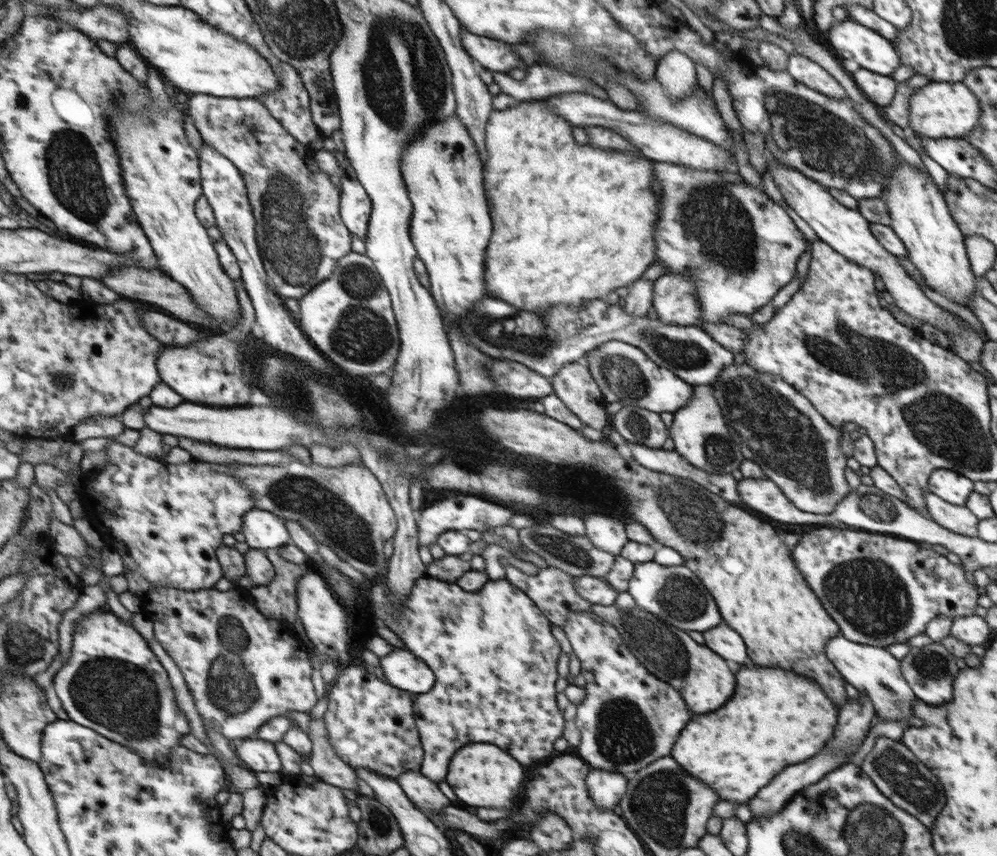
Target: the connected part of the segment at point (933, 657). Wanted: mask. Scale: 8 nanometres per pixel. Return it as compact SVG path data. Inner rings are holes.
M932 643L924 648L910 646L908 654L901 660L901 668L906 681L909 682L920 700L937 705L947 703L952 699L952 681L958 675L959 668L956 658L942 644Z

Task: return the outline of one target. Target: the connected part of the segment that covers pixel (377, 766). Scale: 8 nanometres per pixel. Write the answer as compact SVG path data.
M362 665L346 667L327 694L329 706L324 716L330 740L350 767L362 767L393 780L406 771L421 770L425 753L420 730L416 730L416 716L412 716L415 694L368 676Z

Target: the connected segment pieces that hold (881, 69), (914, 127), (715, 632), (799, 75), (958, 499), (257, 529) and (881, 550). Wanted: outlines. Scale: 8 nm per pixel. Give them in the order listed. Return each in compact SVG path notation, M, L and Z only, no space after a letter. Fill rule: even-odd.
M851 18L841 23L835 22L829 31L828 47L834 50L841 60L853 60L860 65L860 68L888 77L892 77L894 70L901 65L896 46L887 37L882 37L880 33L866 28L865 25L858 24L857 21L853 21Z
M962 81L958 83L931 82L927 86L918 89L917 94L908 102L908 119L910 119L908 130L916 131L916 133L930 138L960 137L968 134L978 126L981 114L981 102L977 100L970 88Z
M722 624L722 628L712 628L710 632L704 632L702 636L706 640L706 646L714 648L714 652L718 652L724 660L732 660L738 664L752 664L750 656L746 654L746 646L742 638L738 636L738 632L734 632L726 624Z
M801 55L789 56L786 71L798 83L824 94L826 97L832 97L835 100L847 99L848 94L845 88L840 86L840 82L832 74L816 61L809 60L808 57Z
M944 468L933 472L929 484L929 492L958 507L966 507L969 497L976 491L976 484L969 477Z
M255 509L246 515L242 535L253 549L280 549L295 542L286 520L270 510Z
M816 528L801 537L794 547L793 560L824 607L838 624L842 624L840 635L850 641L886 649L897 643L908 644L911 638L925 633L928 624L938 615L954 618L975 614L978 592L966 580L964 570L934 550L922 550L915 542L898 540L892 535L838 528Z

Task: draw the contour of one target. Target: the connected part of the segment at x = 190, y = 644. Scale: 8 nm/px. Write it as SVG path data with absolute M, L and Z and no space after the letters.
M152 586L150 591L142 598L142 611L153 621L157 640L162 642L166 650L176 659L178 665L180 665L192 694L196 697L196 705L198 705L198 710L201 712L202 718L204 718L208 725L212 725L212 727L224 733L228 739L244 741L246 739L256 738L260 729L266 726L266 723L270 722L270 720L284 716L293 710L310 713L316 708L316 704L318 704L318 690L314 686L314 668L312 668L312 658L310 658L310 650L307 649L308 646L295 636L291 622L273 619L266 616L266 613L260 612L250 592L239 588L224 592L217 588L202 591L183 591L182 589L172 587Z

